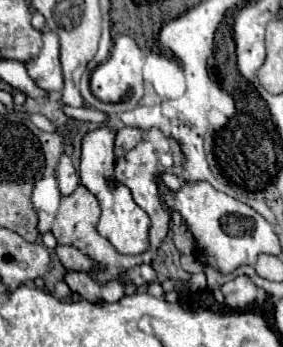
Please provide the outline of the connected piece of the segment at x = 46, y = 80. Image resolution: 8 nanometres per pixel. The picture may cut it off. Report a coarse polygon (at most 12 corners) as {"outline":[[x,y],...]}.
{"outline":[[43,32],[29,76],[47,92],[63,88],[59,36]]}

